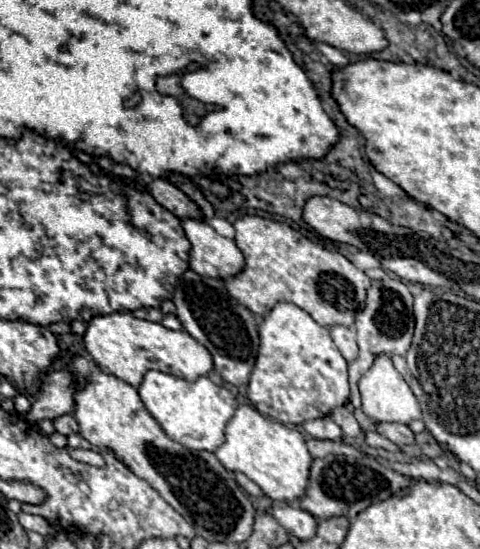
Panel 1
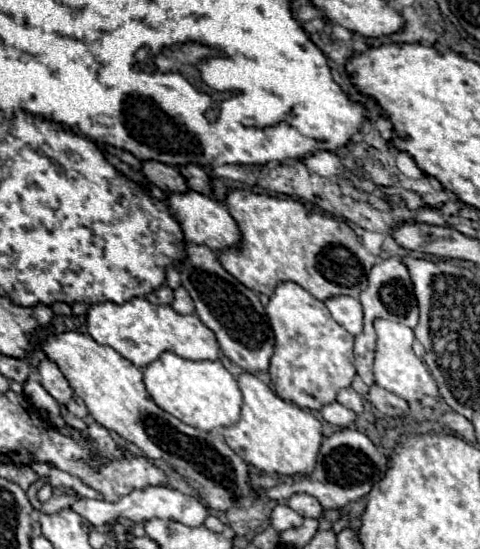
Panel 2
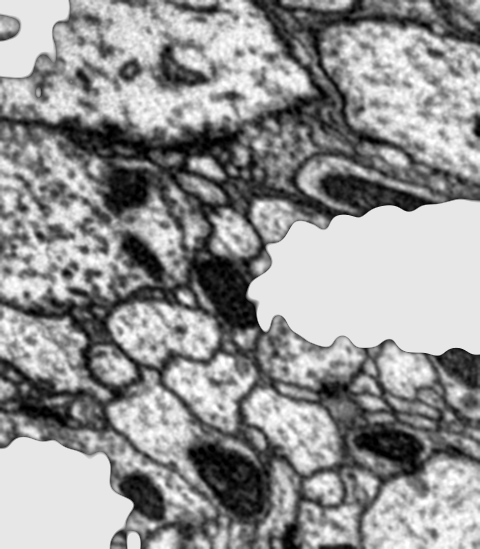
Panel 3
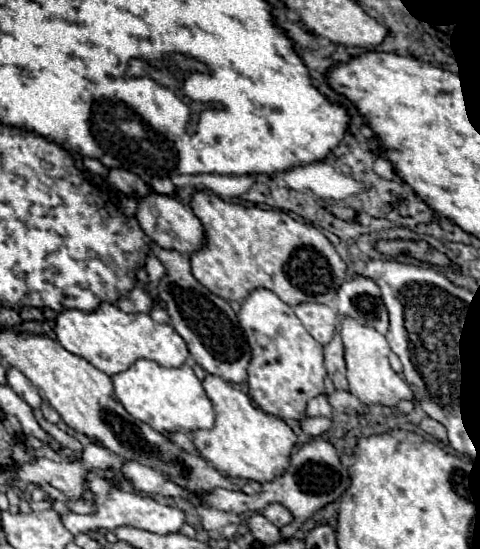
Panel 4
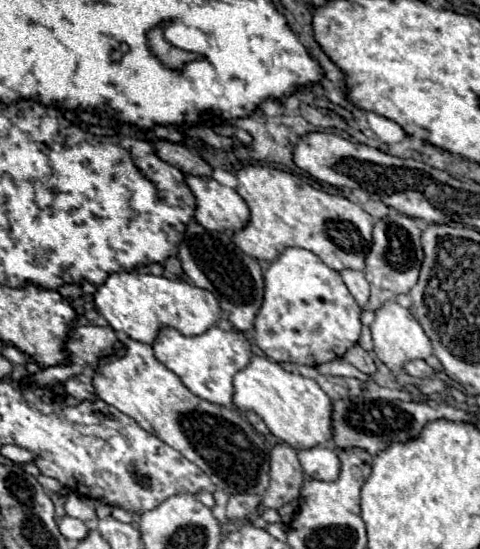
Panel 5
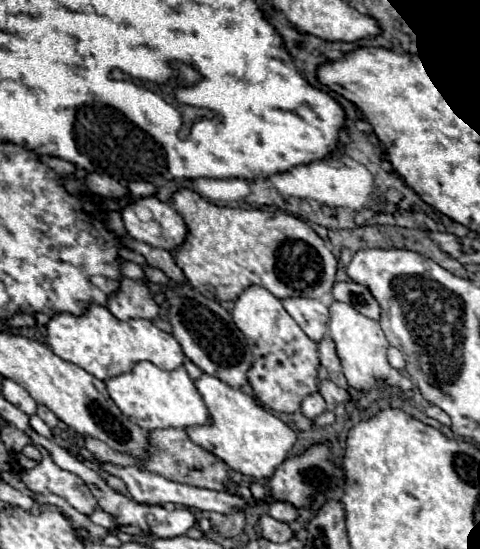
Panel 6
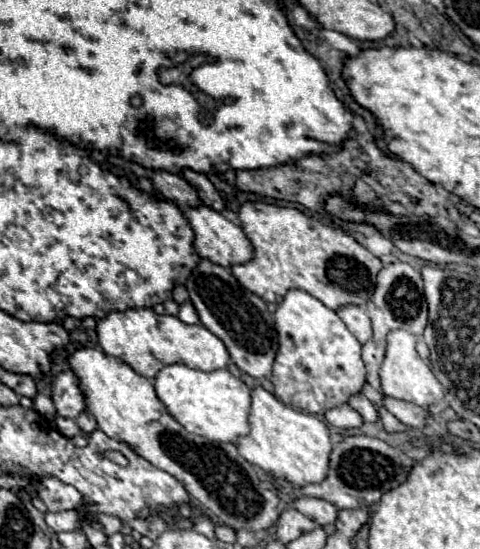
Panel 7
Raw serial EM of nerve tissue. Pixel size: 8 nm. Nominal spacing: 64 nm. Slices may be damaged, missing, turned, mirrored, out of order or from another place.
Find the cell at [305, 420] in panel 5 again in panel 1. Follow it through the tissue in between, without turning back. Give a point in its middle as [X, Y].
[274, 456]

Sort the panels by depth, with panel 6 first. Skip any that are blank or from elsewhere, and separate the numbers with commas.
6, 4, 2, 7, 1, 5, 3

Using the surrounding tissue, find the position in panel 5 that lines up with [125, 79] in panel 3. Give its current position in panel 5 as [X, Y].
[116, 57]

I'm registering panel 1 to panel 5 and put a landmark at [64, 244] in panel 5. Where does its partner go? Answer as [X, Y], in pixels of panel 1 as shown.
[62, 284]

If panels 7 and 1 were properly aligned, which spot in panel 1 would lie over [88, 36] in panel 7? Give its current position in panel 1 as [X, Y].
[86, 37]

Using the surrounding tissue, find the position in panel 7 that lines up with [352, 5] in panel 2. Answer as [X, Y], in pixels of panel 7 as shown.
[352, 10]

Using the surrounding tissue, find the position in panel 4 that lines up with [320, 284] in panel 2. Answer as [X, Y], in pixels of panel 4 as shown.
[294, 293]

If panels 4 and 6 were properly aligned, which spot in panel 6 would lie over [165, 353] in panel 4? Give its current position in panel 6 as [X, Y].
[162, 357]

